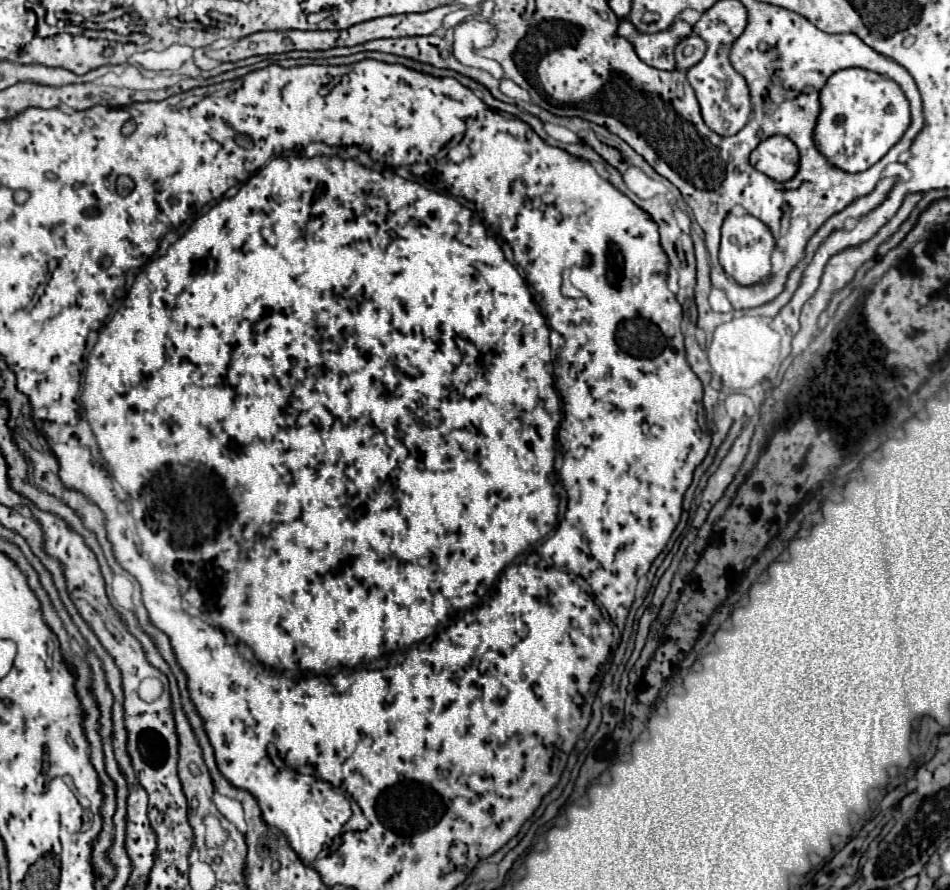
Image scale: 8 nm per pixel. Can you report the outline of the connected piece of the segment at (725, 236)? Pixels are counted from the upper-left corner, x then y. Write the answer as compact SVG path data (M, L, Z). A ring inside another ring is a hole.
M727 214L721 228L721 248L719 248L719 264L725 268L727 276L735 282L749 286L759 280L765 280L771 274L771 254L775 250L775 240L769 228L755 216L743 214Z

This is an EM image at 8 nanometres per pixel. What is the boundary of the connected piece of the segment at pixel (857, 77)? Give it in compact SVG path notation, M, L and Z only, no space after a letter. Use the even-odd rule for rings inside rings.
M863 68L835 72L821 88L819 104L821 112L813 130L815 146L831 166L851 174L863 172L879 162L911 122L909 102L903 90L895 82L883 80L877 72Z

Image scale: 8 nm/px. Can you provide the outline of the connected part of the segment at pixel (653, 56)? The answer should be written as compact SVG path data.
M621 22L617 28L619 36L629 40L635 48L635 54L647 64L657 70L675 70L673 58L661 58L659 54L659 34L643 34L633 24Z

